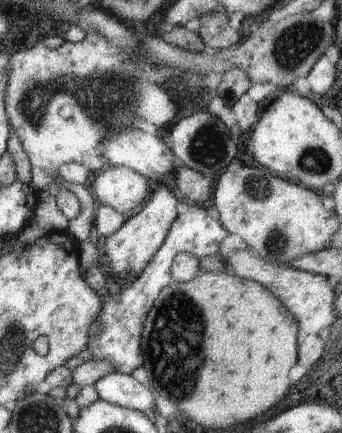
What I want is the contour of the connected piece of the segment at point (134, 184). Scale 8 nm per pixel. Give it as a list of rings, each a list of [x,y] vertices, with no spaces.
[[[109,166],[92,182],[92,192],[100,204],[112,206],[122,214],[140,206],[150,196],[150,182],[142,174],[126,166]]]

